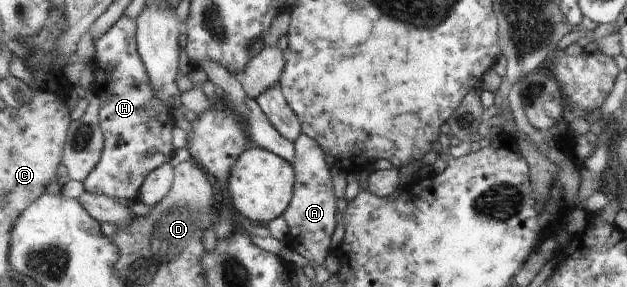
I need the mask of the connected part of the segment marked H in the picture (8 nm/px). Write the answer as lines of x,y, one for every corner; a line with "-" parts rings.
121,17
94,40
96,55
90,64
94,70
90,91
100,100
104,147
83,184
89,192
119,200
136,200
147,174
165,164
173,154
171,128
175,116
153,88
152,78
140,58
136,31
136,20

